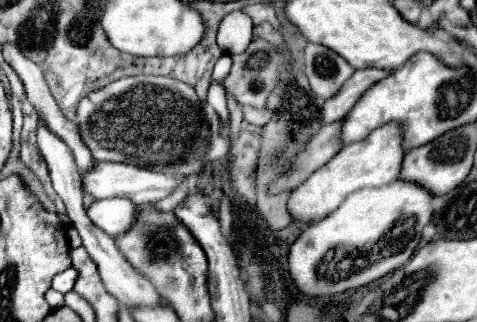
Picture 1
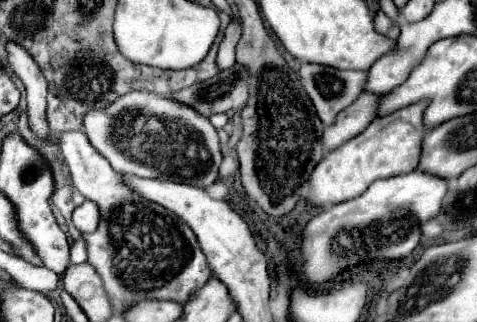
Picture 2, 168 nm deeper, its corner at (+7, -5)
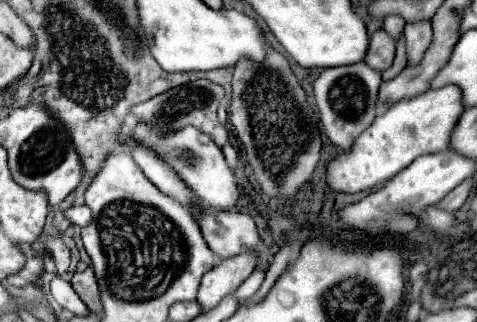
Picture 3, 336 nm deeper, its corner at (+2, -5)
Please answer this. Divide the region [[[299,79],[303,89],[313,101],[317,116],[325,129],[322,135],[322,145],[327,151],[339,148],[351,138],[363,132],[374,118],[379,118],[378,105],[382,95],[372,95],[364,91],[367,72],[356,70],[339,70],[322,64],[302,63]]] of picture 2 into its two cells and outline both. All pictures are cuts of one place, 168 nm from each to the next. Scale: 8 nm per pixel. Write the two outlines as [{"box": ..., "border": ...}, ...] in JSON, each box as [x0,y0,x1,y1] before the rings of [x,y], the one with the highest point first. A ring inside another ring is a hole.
[{"box":[299,63,367,128],"border":[[[302,63],[300,69],[299,79],[302,81],[303,89],[313,101],[317,116],[325,128],[332,126],[336,122],[337,115],[357,101],[367,79],[366,71],[339,70],[331,66],[322,66],[322,64]]]},{"box":[323,90,382,151],"border":[[[363,90],[357,101],[342,110],[332,126],[324,129],[323,148],[327,151],[335,150],[363,132],[374,118],[379,118],[378,105],[382,97],[382,95],[372,95]]]}]

